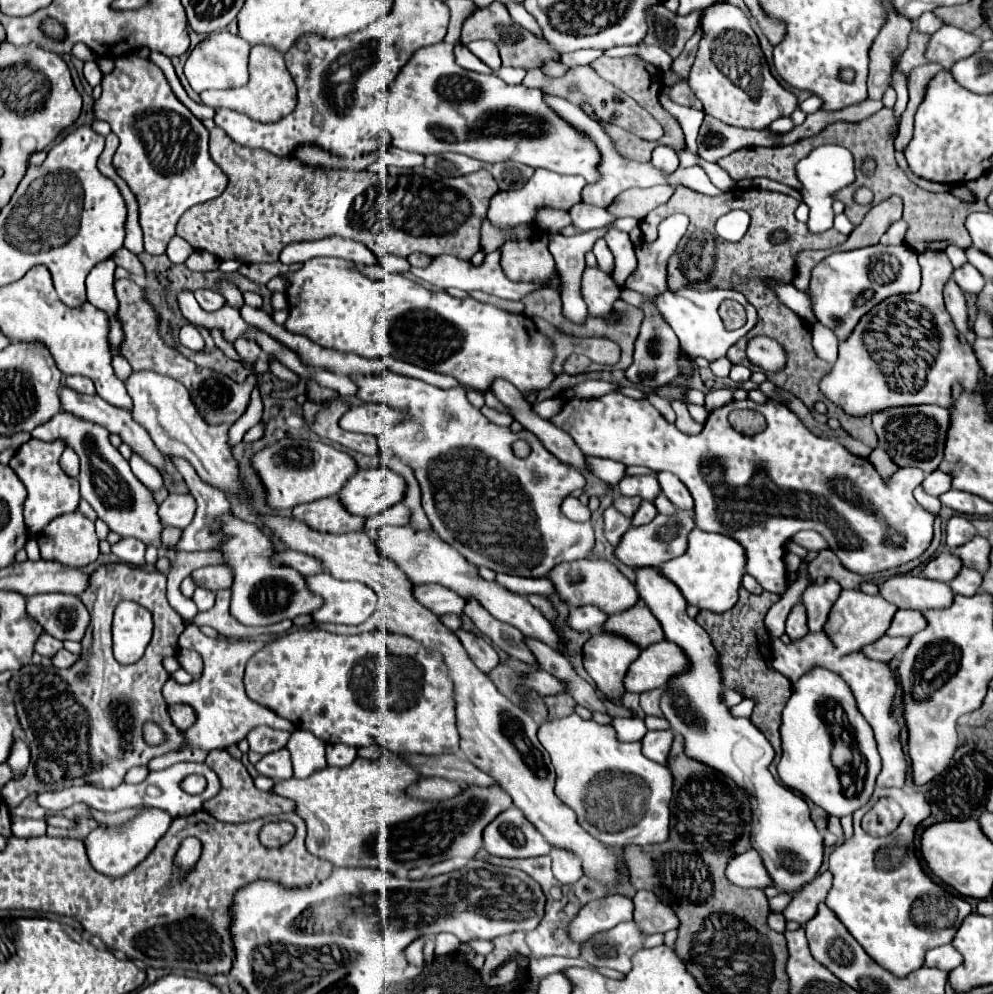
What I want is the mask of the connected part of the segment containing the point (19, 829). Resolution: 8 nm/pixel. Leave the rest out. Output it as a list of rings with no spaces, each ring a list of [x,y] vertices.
[[[11,817],[11,833],[15,837],[39,837],[39,835],[45,835],[45,829],[47,829],[45,821]]]

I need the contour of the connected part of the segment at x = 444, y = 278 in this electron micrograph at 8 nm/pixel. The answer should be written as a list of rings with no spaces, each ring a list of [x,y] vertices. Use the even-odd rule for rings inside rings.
[[[501,249],[489,253],[485,257],[485,263],[481,267],[469,267],[469,261],[461,261],[453,255],[441,255],[441,257],[435,257],[433,263],[425,269],[419,269],[419,267],[411,267],[411,273],[439,289],[447,289],[447,287],[457,287],[457,289],[463,289],[463,291],[485,291],[485,293],[491,293],[491,295],[497,295],[501,299],[511,299],[511,301],[521,301],[525,295],[529,295],[531,291],[535,289],[541,289],[543,283],[515,283],[511,279],[507,279],[507,275],[503,273],[501,269]]]

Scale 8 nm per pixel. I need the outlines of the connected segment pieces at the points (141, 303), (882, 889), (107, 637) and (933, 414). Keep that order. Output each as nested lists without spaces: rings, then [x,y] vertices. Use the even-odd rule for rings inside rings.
[[[117,279],[115,293],[119,299],[119,319],[125,329],[125,341],[123,341],[121,353],[129,361],[133,371],[151,369],[183,383],[189,391],[193,391],[193,403],[203,411],[203,417],[207,423],[229,423],[229,425],[235,423],[249,405],[249,395],[253,391],[253,385],[247,381],[237,383],[213,369],[197,367],[193,361],[185,359],[173,347],[167,347],[157,333],[157,321],[159,321],[157,313],[147,303],[143,289],[133,279]]]
[[[875,789],[871,801],[853,813],[853,827],[855,827],[853,839],[841,843],[829,857],[829,871],[833,873],[835,881],[833,881],[833,887],[831,887],[825,903],[837,913],[841,923],[861,943],[861,947],[867,951],[867,955],[873,961],[877,961],[883,969],[889,969],[895,977],[907,977],[911,971],[923,967],[925,953],[929,949],[933,949],[933,947],[951,943],[955,933],[957,933],[957,929],[959,929],[959,925],[961,925],[961,921],[971,913],[971,905],[963,897],[951,893],[949,889],[945,893],[945,889],[939,887],[921,867],[921,859],[917,857],[915,845],[913,845],[915,843],[915,829],[929,815],[931,815],[931,807],[929,807],[925,795],[919,793],[919,791]],[[879,797],[893,797],[893,799],[897,799],[897,803],[905,811],[905,817],[903,817],[901,825],[887,837],[871,837],[867,833],[861,833],[861,817],[871,809],[871,805]],[[923,895],[931,895],[933,903],[915,903]]]
[[[125,563],[99,565],[89,575],[89,589],[79,595],[91,613],[93,643],[87,657],[69,669],[29,663],[13,673],[9,691],[31,747],[31,763],[23,779],[9,781],[1,789],[9,811],[31,793],[57,791],[83,783],[113,789],[123,783],[131,767],[147,765],[149,759],[181,747],[183,737],[169,717],[161,687],[169,679],[169,673],[163,669],[163,659],[177,653],[177,637],[185,629],[185,621],[181,621],[181,615],[167,603],[165,583],[165,573],[145,571]],[[125,599],[149,609],[155,623],[153,639],[145,655],[133,665],[117,663],[111,649],[113,609]],[[149,721],[157,723],[165,733],[165,741],[157,747],[147,745],[143,739],[143,725]]]
[[[913,405],[913,407],[893,407],[873,415],[873,429],[879,443],[887,449],[889,457],[899,467],[919,467],[931,473],[943,461],[945,433],[949,429],[949,409],[939,405]]]

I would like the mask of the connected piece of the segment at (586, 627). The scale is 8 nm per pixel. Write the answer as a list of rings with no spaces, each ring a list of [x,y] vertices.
[[[595,605],[573,607],[569,613],[569,625],[577,631],[597,633],[597,629],[601,629],[605,621],[607,621],[607,615],[601,613],[601,609],[597,609]]]

